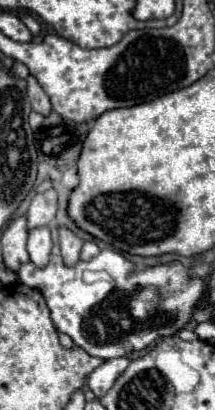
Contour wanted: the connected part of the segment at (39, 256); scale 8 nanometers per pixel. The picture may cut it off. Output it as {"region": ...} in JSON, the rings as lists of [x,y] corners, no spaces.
{"region":[[[42,227],[42,229],[32,229],[28,235],[28,255],[30,261],[44,269],[48,265],[50,259],[50,249],[52,249],[52,241],[50,241],[50,229]]]}

